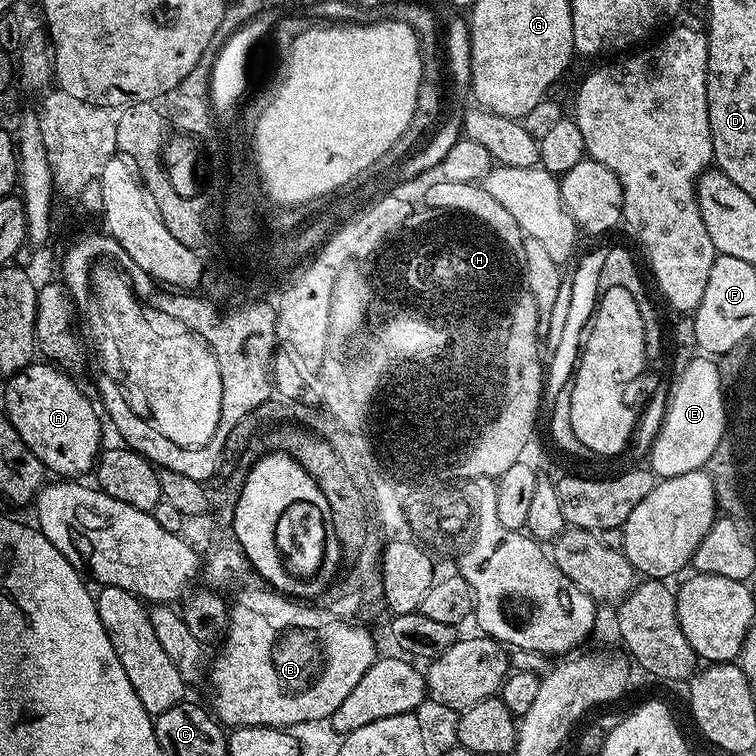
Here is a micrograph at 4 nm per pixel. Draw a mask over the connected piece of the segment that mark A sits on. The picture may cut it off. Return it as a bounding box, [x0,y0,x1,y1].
[2,362,102,478]

